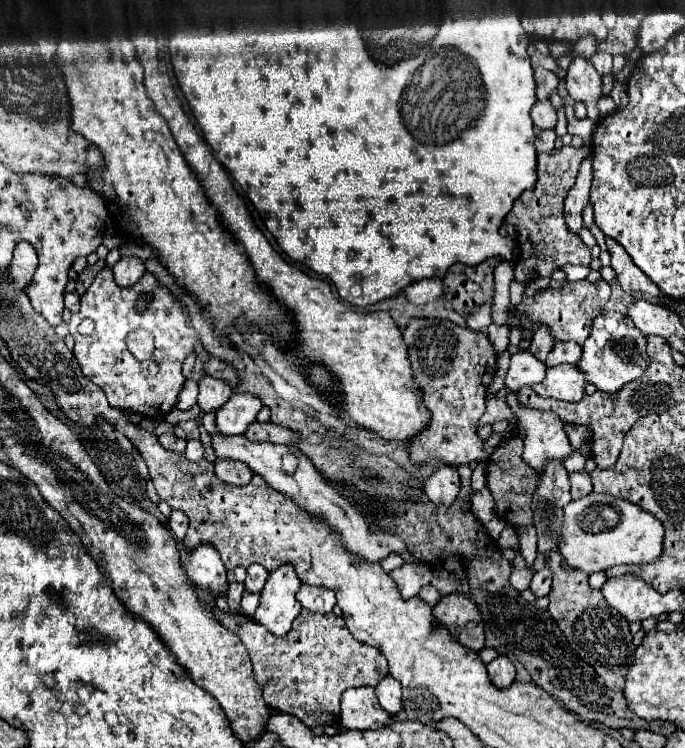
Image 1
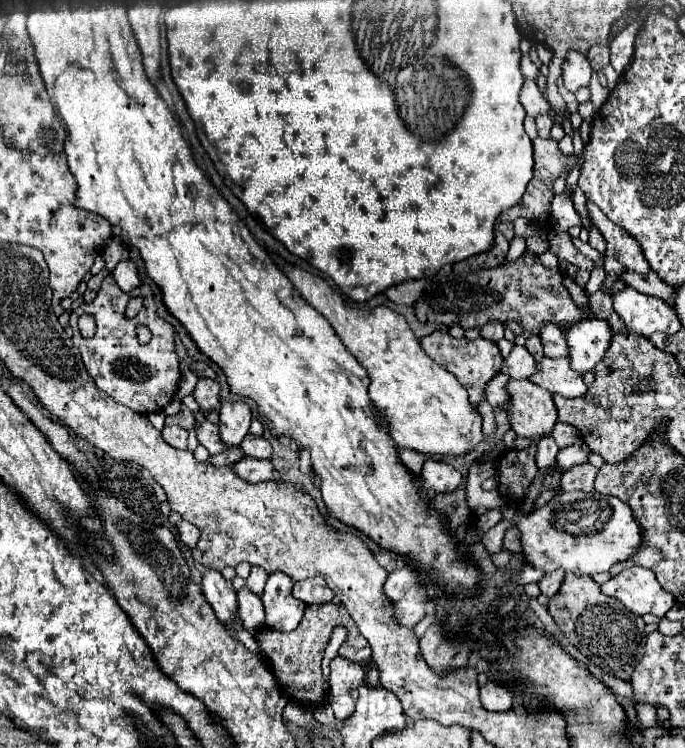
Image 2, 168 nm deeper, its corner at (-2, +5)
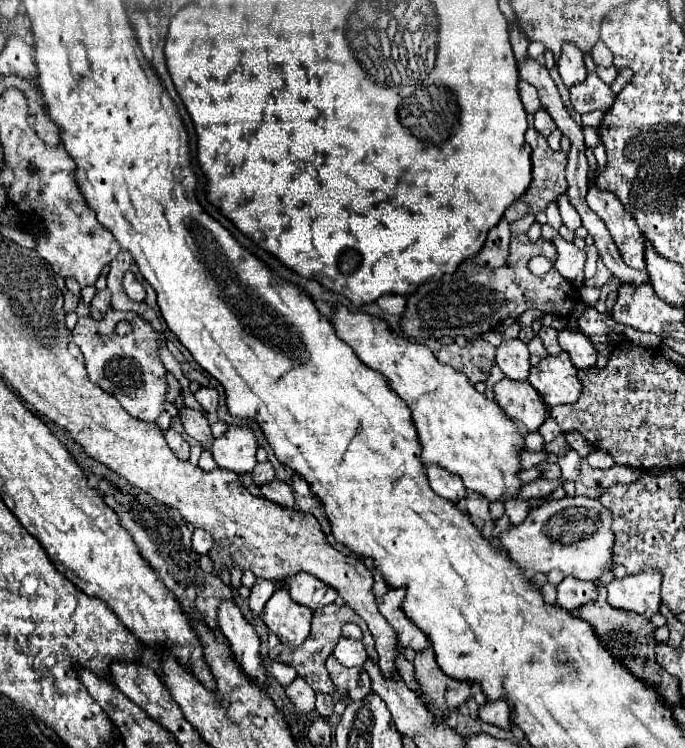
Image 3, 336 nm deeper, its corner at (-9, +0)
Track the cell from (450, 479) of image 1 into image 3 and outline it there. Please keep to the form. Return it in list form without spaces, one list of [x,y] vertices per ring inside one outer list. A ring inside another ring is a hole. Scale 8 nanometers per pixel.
[[[429,465],[429,467],[427,467],[427,477],[429,477],[429,483],[431,483],[433,491],[435,491],[439,497],[449,499],[449,501],[453,501],[453,503],[461,501],[461,499],[465,497],[465,493],[467,493],[463,481],[461,481],[457,475],[453,475],[453,473],[449,473],[447,469],[443,469],[443,467]]]

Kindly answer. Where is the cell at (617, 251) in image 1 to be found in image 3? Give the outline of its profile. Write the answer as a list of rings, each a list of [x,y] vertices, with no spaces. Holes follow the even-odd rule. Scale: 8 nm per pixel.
[[[589,171],[589,191],[587,191],[587,203],[589,207],[603,219],[605,227],[609,229],[615,245],[619,247],[619,253],[623,261],[639,271],[645,271],[645,237],[639,231],[637,223],[625,211],[623,203],[611,193],[603,191],[595,183],[597,171]]]

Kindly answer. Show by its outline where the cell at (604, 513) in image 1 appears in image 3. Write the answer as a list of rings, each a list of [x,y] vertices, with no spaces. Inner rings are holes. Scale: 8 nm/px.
[[[565,497],[561,501],[549,501],[529,509],[525,521],[511,525],[499,539],[509,557],[527,573],[549,573],[551,569],[559,569],[565,575],[583,581],[597,581],[597,577],[613,565],[613,531],[609,525],[609,509],[605,509],[599,501],[589,497]]]

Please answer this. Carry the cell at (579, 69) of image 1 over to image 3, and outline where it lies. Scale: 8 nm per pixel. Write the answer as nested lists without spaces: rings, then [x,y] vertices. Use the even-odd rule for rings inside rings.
[[[563,43],[561,55],[555,61],[555,65],[557,65],[557,71],[559,71],[559,75],[567,87],[585,81],[585,77],[587,77],[583,53],[573,43]]]

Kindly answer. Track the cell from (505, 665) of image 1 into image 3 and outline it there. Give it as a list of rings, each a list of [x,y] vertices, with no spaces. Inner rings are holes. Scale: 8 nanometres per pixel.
[[[503,699],[487,701],[483,707],[479,707],[479,719],[495,727],[507,729],[511,725],[511,709]]]

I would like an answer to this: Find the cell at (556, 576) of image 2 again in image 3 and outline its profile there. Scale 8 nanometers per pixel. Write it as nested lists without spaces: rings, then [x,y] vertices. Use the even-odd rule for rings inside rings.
[[[565,577],[557,585],[557,605],[575,611],[597,599],[597,585],[593,581],[579,581],[575,577]]]

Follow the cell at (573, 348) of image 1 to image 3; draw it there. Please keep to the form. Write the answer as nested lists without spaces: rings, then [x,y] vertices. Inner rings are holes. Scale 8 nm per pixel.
[[[543,325],[543,327],[539,329],[537,337],[543,341],[543,345],[545,345],[545,349],[547,349],[549,355],[561,353],[561,347],[557,345],[557,331],[555,331],[553,327],[545,327],[545,325]]]

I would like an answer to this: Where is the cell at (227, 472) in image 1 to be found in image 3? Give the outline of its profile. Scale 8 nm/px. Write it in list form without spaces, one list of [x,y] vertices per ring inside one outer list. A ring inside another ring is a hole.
[[[275,479],[275,481],[267,483],[267,485],[261,485],[261,493],[269,501],[273,501],[273,503],[277,503],[281,507],[287,507],[287,509],[295,507],[295,495],[293,495],[291,487],[287,483],[283,483],[283,481],[277,481]]]

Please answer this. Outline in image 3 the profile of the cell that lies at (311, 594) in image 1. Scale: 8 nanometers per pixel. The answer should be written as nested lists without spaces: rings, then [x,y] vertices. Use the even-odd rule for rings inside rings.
[[[303,571],[295,573],[287,579],[281,579],[275,585],[281,589],[287,589],[295,603],[305,605],[313,611],[319,607],[325,607],[337,599],[337,591],[333,587],[329,587],[321,579],[317,579],[309,573],[303,573]]]

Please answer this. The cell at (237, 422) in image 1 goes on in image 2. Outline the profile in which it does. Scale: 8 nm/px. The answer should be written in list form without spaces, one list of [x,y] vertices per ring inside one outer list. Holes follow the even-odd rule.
[[[224,402],[220,408],[220,434],[224,444],[240,446],[242,438],[248,434],[250,420],[252,412],[246,402]]]

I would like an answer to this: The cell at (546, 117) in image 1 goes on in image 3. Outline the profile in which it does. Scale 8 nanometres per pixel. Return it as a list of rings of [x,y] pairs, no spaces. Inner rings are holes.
[[[519,79],[519,97],[521,97],[523,107],[525,107],[525,111],[527,111],[529,115],[533,115],[533,113],[541,107],[541,101],[539,101],[537,89],[535,89],[531,83],[523,81],[523,79]]]

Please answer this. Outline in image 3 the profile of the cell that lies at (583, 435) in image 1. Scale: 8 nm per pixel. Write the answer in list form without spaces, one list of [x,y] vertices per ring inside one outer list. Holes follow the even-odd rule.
[[[561,435],[561,437],[555,437],[555,441],[547,443],[547,445],[543,447],[543,451],[545,451],[545,453],[555,453],[555,455],[563,457],[563,455],[569,451],[569,445],[565,443],[565,437]]]

